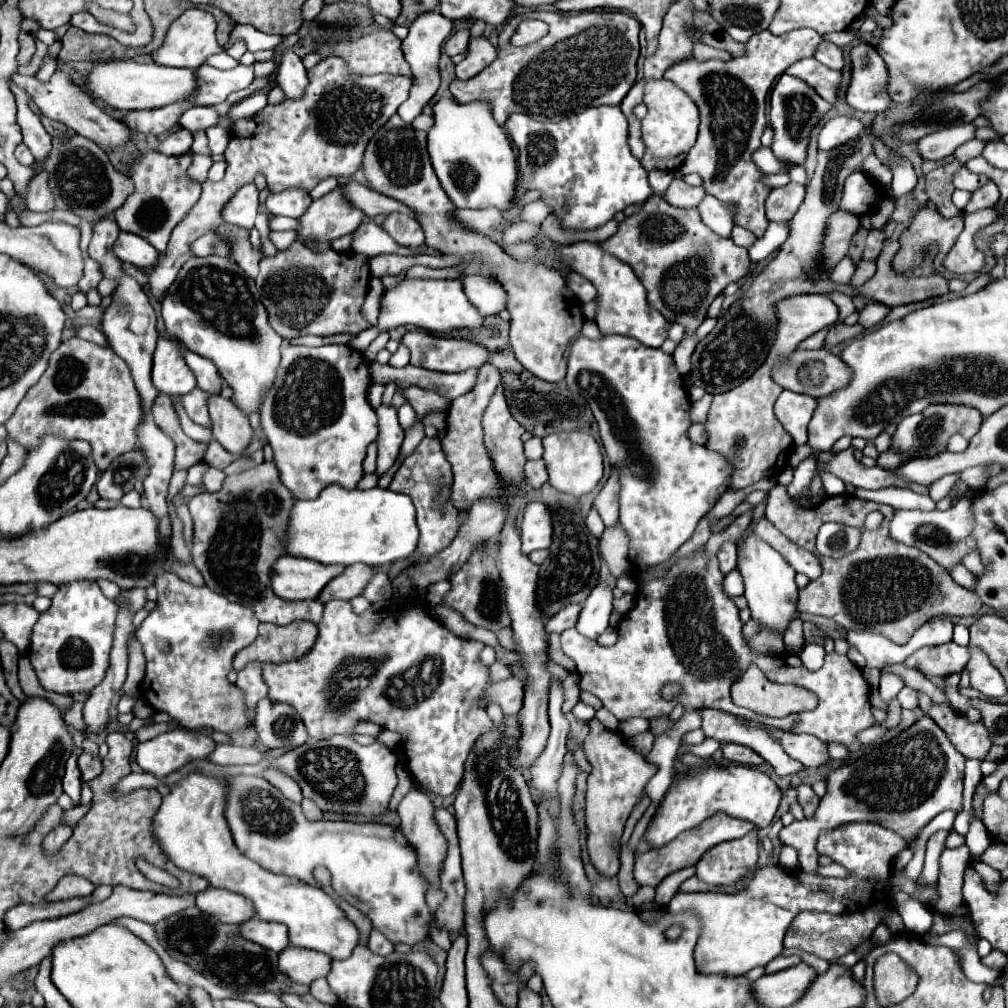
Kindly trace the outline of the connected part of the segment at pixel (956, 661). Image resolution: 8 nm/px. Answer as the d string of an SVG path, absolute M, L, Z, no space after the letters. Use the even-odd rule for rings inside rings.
M954 641L938 647L922 647L916 653L912 653L904 665L918 669L926 677L948 677L954 673L962 673L964 667L970 661L968 647L954 645Z

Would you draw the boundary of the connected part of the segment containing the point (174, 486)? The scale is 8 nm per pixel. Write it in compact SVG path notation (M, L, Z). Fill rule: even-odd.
M182 471L182 473L174 473L174 475L172 475L170 491L168 491L168 503L170 503L172 497L174 497L176 493L180 493L180 489L184 487L184 479L186 479L186 471Z

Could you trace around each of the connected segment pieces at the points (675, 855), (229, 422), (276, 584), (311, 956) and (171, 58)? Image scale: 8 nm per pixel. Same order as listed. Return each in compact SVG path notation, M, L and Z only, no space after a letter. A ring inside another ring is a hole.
M716 813L714 817L708 817L706 821L702 821L702 825L698 825L694 829L688 829L686 833L680 833L668 845L660 847L660 849L650 849L650 851L644 851L644 853L636 855L634 879L636 879L638 885L656 887L666 875L674 873L674 871L678 871L682 867L696 865L698 863L698 857L702 857L710 847L714 847L714 845L718 845L722 841L730 841L730 839L744 837L746 833L750 833L750 829L756 829L756 827L752 827L748 821L734 821L734 819L726 817L724 813Z
M220 395L208 401L208 409L216 441L232 455L236 457L242 455L242 451L248 447L250 439L254 437L248 417L236 405L232 405L230 399L224 399Z
M282 555L270 569L272 591L286 601L304 601L300 595L316 599L322 587L342 573L342 569L344 565L318 565L316 561Z
M288 945L278 953L278 969L292 981L310 985L310 981L326 977L332 959L320 951Z
M188 9L184 11L172 25L170 25L166 38L157 50L151 53L151 58L158 64L186 69L196 69L214 53L220 53L222 47L216 43L216 21L212 13L202 9Z

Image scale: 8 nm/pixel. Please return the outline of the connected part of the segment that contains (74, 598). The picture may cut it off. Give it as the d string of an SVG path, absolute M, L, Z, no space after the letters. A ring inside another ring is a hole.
M76 579L58 585L48 611L40 613L32 629L28 659L46 691L68 695L72 691L92 691L106 673L118 605L104 597L96 581Z

